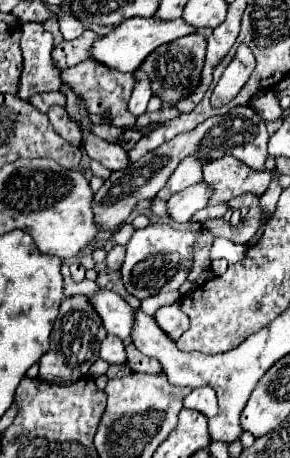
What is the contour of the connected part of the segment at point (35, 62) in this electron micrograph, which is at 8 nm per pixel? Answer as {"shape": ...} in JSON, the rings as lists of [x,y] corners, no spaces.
{"shape":[[[42,24],[22,26],[22,56],[24,70],[20,78],[18,96],[28,100],[34,92],[48,92],[60,88],[60,68],[52,60],[54,38],[42,28]]]}

